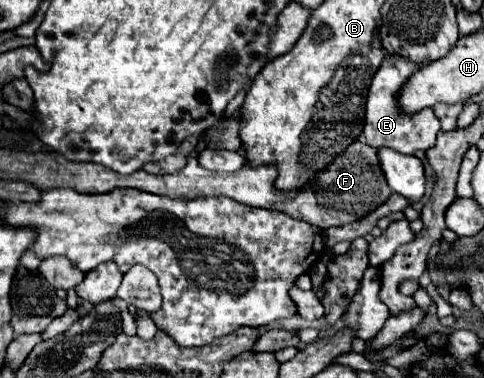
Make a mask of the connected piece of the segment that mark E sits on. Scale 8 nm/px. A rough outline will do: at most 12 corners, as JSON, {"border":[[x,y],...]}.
{"border":[[385,56],[373,76],[363,134],[373,148],[429,150],[433,108],[405,114],[399,90],[427,62]]}

